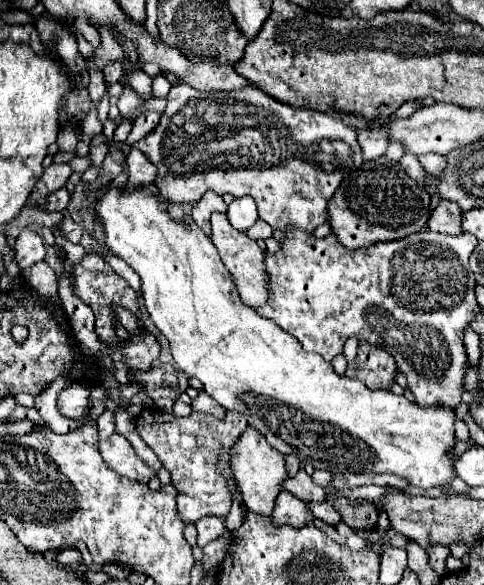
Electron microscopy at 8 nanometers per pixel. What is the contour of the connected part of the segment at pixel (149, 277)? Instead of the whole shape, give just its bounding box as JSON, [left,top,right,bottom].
[95,188,457,488]

